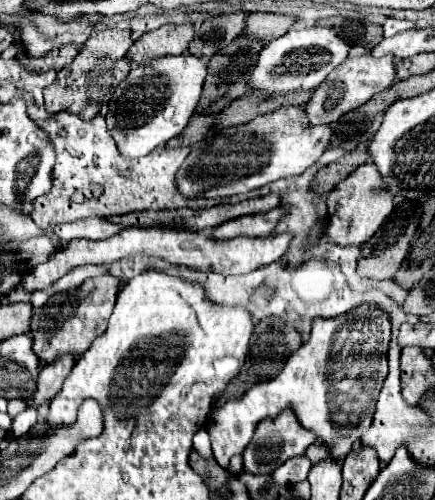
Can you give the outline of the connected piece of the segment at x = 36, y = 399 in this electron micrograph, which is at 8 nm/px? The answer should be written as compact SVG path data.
M70 355L58 357L56 361L48 363L48 365L40 371L40 377L38 377L34 395L28 397L28 399L24 399L26 405L36 409L36 407L40 407L40 405L50 403L50 399L60 391L62 381L64 381L66 375L70 373L72 365L74 365L74 357L70 357Z

